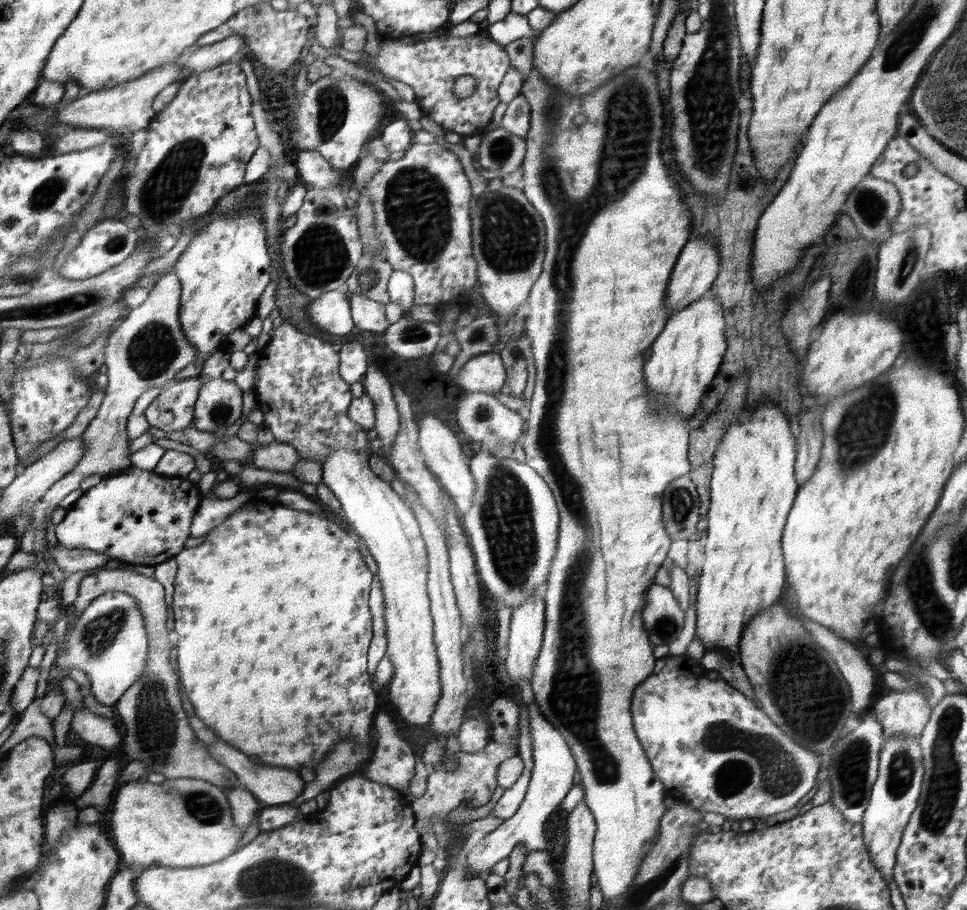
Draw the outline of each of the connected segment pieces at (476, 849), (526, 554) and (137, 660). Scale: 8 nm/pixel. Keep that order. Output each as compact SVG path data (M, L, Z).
M535 701L526 706L526 715L531 726L532 737L532 760L533 769L531 779L522 804L514 813L512 818L505 820L496 830L487 834L467 854L467 872L473 876L484 877L492 870L496 862L509 856L519 842L524 842L528 849L547 850L551 843L546 839L545 826L550 814L561 805L564 797L572 788L574 774L577 771L577 764L572 756L566 739L555 729L555 725L548 722L542 715Z
M484 449L468 462L476 492L472 508L464 518L460 518L460 524L473 552L477 574L480 574L492 598L502 600L508 608L514 610L548 580L558 544L558 508L550 492L550 485L531 466L516 462L516 459L492 456Z
M114 591L99 596L86 610L78 623L69 628L67 642L67 647L60 652L58 657L60 666L62 666L62 661L64 663L62 671L68 672L73 668L84 671L91 681L95 698L103 705L122 705L127 692L147 672L148 659L151 656L151 634L147 627L147 618L139 605L139 600L132 596L132 593Z

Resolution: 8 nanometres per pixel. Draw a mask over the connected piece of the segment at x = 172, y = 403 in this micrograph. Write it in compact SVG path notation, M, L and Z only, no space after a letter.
M201 375L172 382L155 399L146 416L151 426L167 433L186 431L195 426L195 412L206 378Z

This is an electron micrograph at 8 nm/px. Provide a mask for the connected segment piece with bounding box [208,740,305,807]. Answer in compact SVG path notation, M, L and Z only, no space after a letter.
M216 741L215 743L208 744L210 753L216 760L222 764L228 765L236 772L240 784L247 788L254 796L266 804L284 805L294 800L305 787L305 782L297 771L288 768L280 768L279 766L268 766L267 764L252 764L248 755L243 752L237 752L233 746L228 742Z

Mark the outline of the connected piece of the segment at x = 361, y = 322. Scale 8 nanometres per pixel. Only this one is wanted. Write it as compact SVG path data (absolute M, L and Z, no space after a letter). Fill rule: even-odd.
M354 293L349 294L349 303L356 331L384 332L389 327L384 304Z

